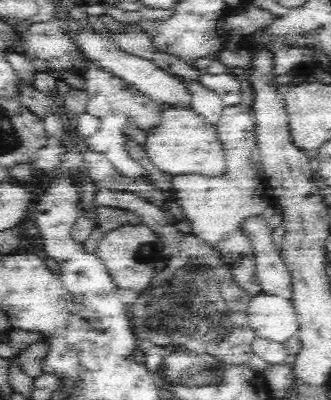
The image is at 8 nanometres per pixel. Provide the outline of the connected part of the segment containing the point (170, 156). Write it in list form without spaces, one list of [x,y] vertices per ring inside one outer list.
[[[190,107],[164,108],[160,130],[154,134],[147,135],[145,151],[150,161],[156,165],[160,171],[171,175],[194,174],[219,176],[225,172],[225,151],[217,136],[217,129],[214,124],[206,122],[203,117]]]

